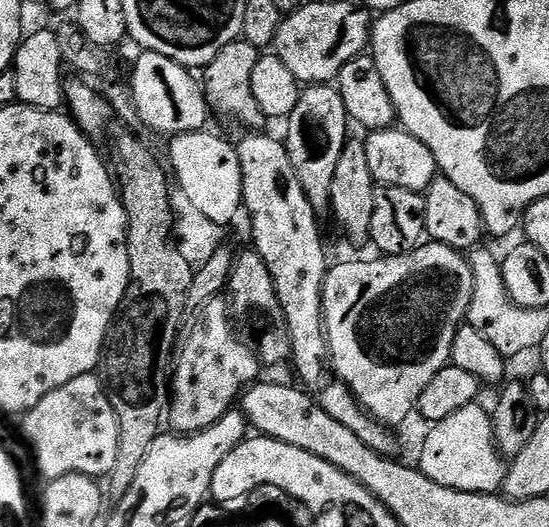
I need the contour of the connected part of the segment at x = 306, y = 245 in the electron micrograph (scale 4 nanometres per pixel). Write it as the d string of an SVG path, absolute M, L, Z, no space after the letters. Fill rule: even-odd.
M244 134L236 144L238 162L242 166L242 178L244 179L244 199L242 201L246 212L252 215L252 236L256 239L254 250L266 262L270 274L274 278L274 286L278 290L278 298L282 302L282 310L286 314L286 322L292 339L292 360L300 371L299 383L310 393L312 399L317 400L334 418L334 422L342 422L346 430L354 430L362 442L370 450L374 450L380 456L395 457L396 440L392 437L393 429L380 423L370 416L366 409L359 404L350 389L340 381L332 368L332 355L328 349L328 338L324 335L324 277L328 275L330 260L324 257L324 244L320 241L321 221L311 208L307 200L306 192L300 183L298 174L294 172L294 166L290 162L290 154L285 148L285 141L272 136L260 136L264 134Z

